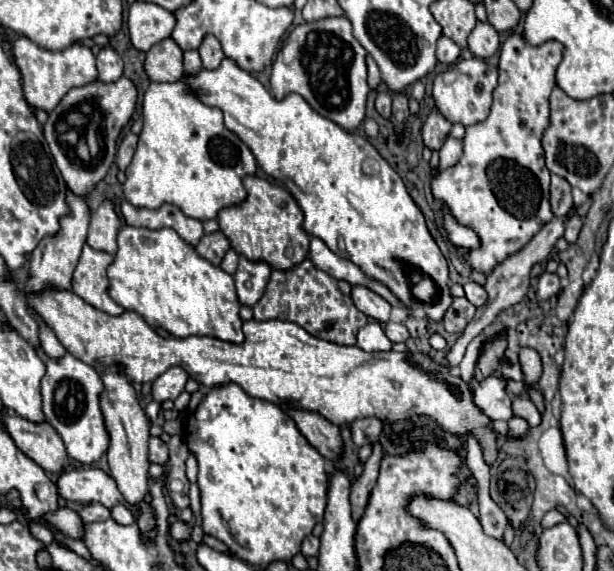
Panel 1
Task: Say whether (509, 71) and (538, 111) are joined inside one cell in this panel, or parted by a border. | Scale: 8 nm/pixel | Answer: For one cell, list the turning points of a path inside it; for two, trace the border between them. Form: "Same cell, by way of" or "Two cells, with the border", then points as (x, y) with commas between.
Same cell, by way of (526, 92)

